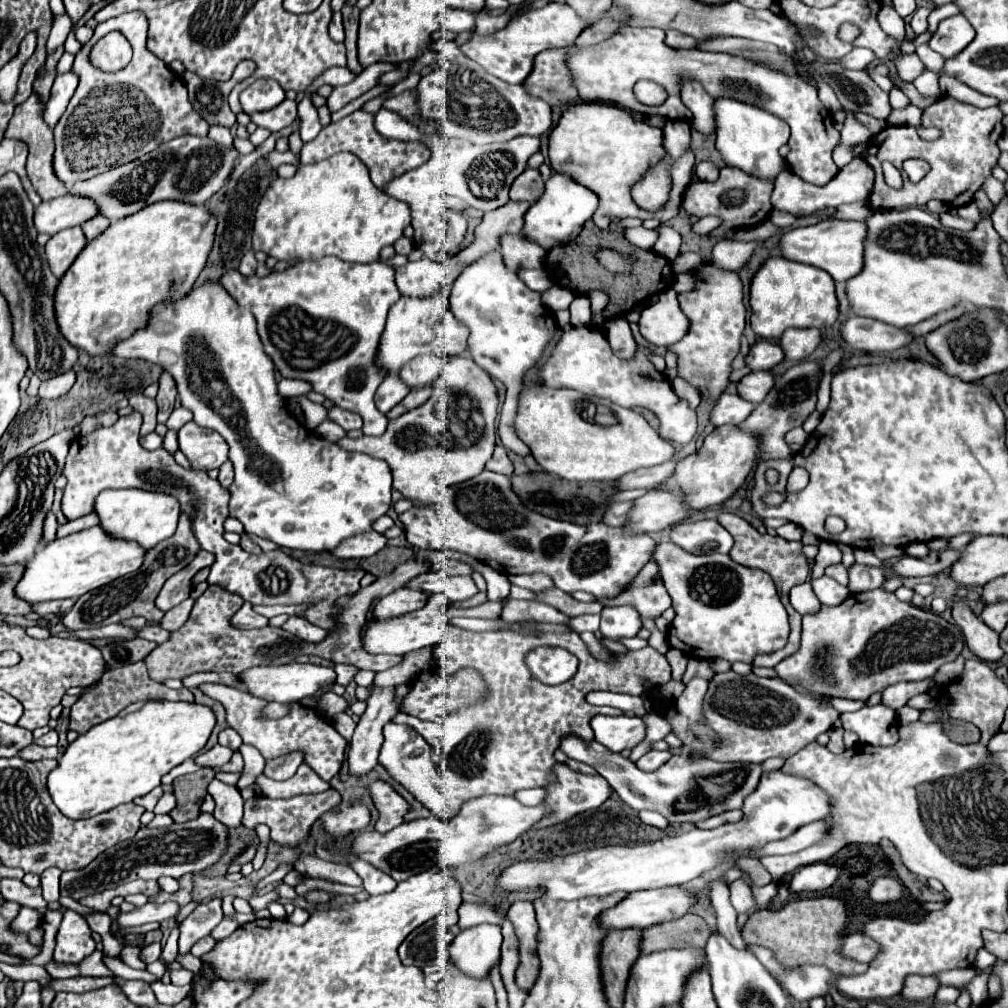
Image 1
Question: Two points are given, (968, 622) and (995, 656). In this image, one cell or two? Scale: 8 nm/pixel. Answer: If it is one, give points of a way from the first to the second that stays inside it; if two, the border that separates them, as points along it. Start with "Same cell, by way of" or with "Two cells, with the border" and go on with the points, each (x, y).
Same cell, by way of (978, 638)

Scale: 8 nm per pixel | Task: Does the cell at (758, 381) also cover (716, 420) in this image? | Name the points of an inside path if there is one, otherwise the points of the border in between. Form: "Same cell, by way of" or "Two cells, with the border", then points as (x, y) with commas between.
Two cells, with the border (734, 388), (736, 393), (740, 395), (740, 397), (743, 397), (747, 402), (752, 402), (755, 405)

